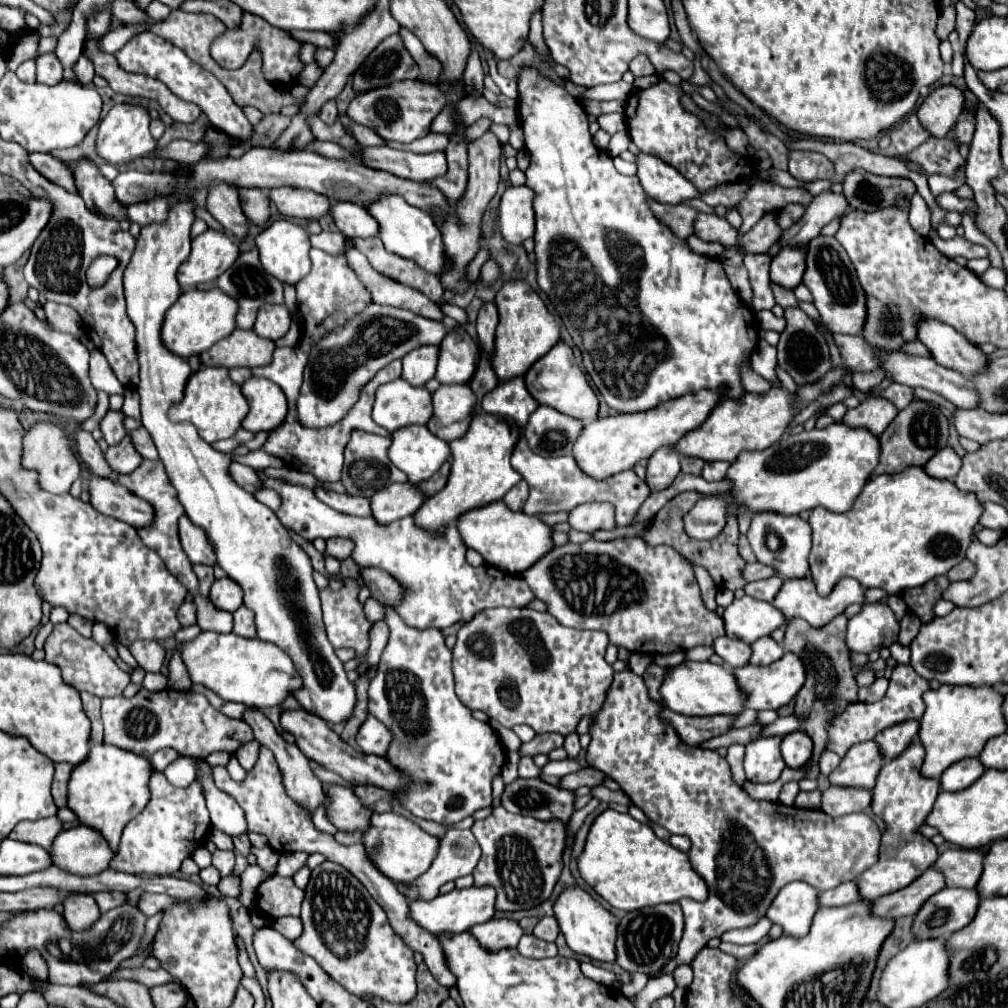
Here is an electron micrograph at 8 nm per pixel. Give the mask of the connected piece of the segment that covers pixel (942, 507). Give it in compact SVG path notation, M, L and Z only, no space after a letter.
M923 467L903 469L895 475L873 477L853 509L847 513L833 513L823 507L811 511L809 525L813 529L813 547L809 555L811 577L817 585L819 595L827 595L839 577L853 577L863 587L881 587L889 595L897 595L907 587L921 587L937 575L949 573L955 565L965 559L965 551L973 541L975 525L983 513L983 503L977 501L975 493L965 493L949 479L927 477Z

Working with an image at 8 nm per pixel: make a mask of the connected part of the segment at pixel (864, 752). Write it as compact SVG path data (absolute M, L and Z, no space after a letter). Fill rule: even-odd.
M865 741L849 749L841 765L829 775L829 781L835 787L873 789L875 777L881 767L883 767L883 757L877 743Z

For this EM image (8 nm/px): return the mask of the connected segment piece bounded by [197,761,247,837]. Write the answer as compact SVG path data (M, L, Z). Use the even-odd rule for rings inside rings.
M205 761L197 765L197 779L203 783L205 797L207 797L207 809L211 813L213 827L223 831L229 837L241 837L243 833L247 833L245 813L239 809L233 797L229 797L227 793L215 787L211 767Z

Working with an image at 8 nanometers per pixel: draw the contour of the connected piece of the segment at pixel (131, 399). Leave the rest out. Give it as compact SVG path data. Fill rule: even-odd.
M127 393L125 395L125 403L123 403L123 409L121 409L127 417L133 417L133 419L141 419L141 409L139 409L139 397L137 393Z

